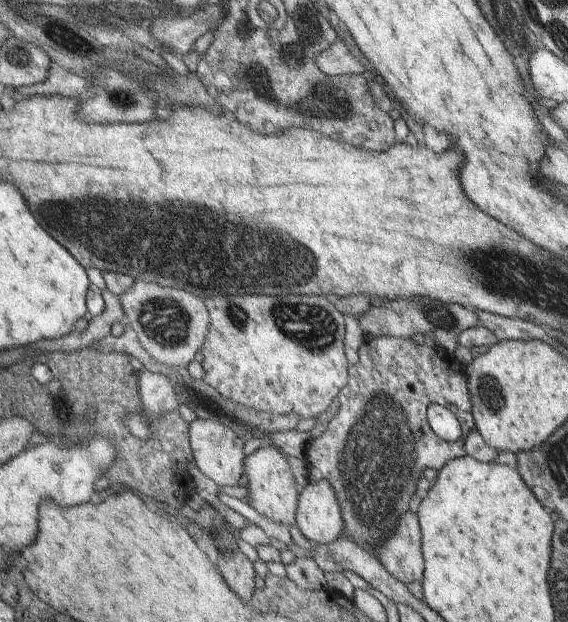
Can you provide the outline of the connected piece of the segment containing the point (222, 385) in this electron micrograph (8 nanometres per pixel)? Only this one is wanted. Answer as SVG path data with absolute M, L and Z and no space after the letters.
M209 296L205 298L205 308L209 312L210 320L204 343L200 346L203 361L200 363L203 368L202 380L215 388L221 396L253 410L271 412L271 414L297 414L300 418L317 416L327 408L327 404L339 394L339 391L348 384L348 362L343 355L343 316L335 310L335 306L321 296Z

